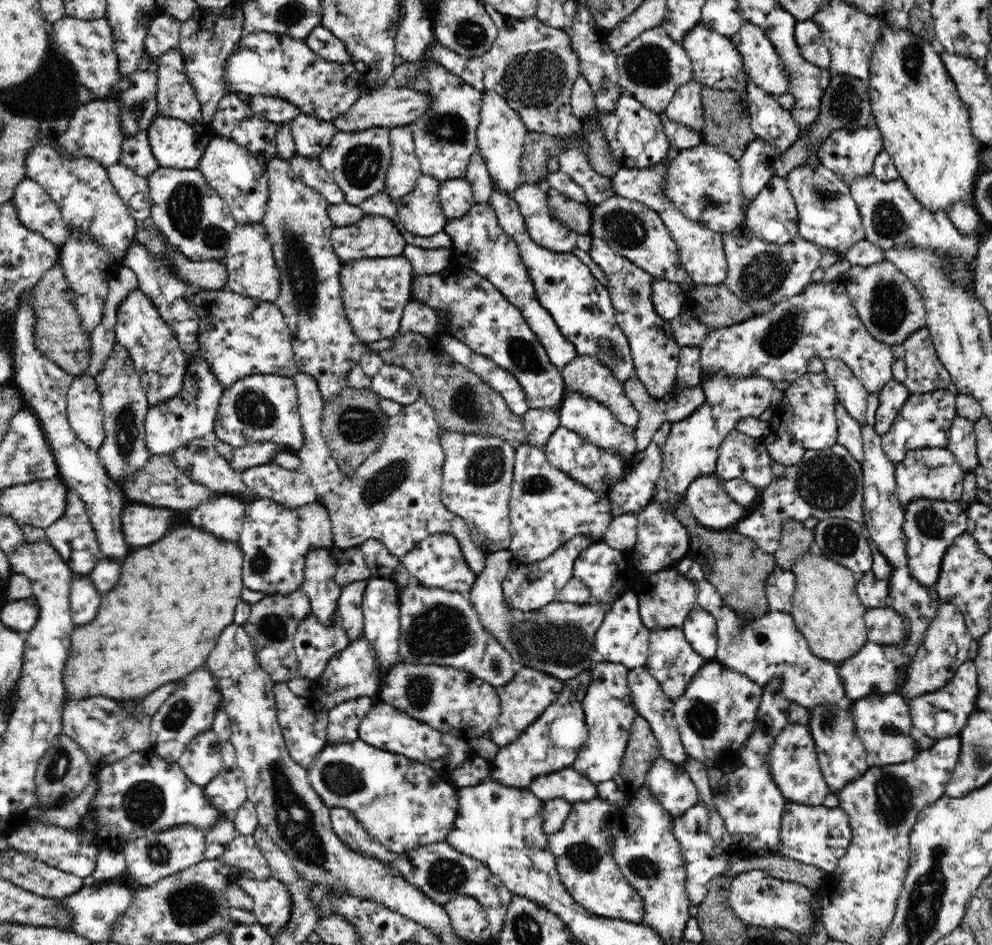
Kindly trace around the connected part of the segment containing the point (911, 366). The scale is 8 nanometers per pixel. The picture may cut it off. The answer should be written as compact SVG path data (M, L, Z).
M928 327L912 332L901 344L906 347L902 360L907 369L907 378L903 383L911 394L947 389L952 384L951 373L943 368Z

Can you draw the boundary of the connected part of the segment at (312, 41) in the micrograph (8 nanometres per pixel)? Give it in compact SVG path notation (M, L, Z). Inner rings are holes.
M322 25L318 26L312 34L306 36L304 41L312 51L330 62L339 62L340 64L352 62L346 43L338 39L330 30L323 28Z

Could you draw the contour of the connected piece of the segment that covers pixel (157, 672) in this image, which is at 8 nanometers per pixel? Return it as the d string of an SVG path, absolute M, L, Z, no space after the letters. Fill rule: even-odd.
M194 525L172 528L160 540L132 552L122 561L122 574L114 590L101 595L98 614L84 626L74 626L62 683L66 699L104 696L115 701L143 699L160 686L188 676L205 664L220 632L234 623L242 582L244 551L238 542L224 541Z

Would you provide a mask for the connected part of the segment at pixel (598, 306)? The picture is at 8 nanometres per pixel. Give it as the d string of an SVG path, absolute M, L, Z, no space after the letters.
M494 189L489 204L495 210L504 233L516 242L522 261L534 283L536 297L552 314L562 335L572 342L578 354L593 356L623 383L630 380L636 374L630 343L618 326L607 287L596 280L590 268L573 253L556 253L535 244L527 232L520 207L510 193Z

